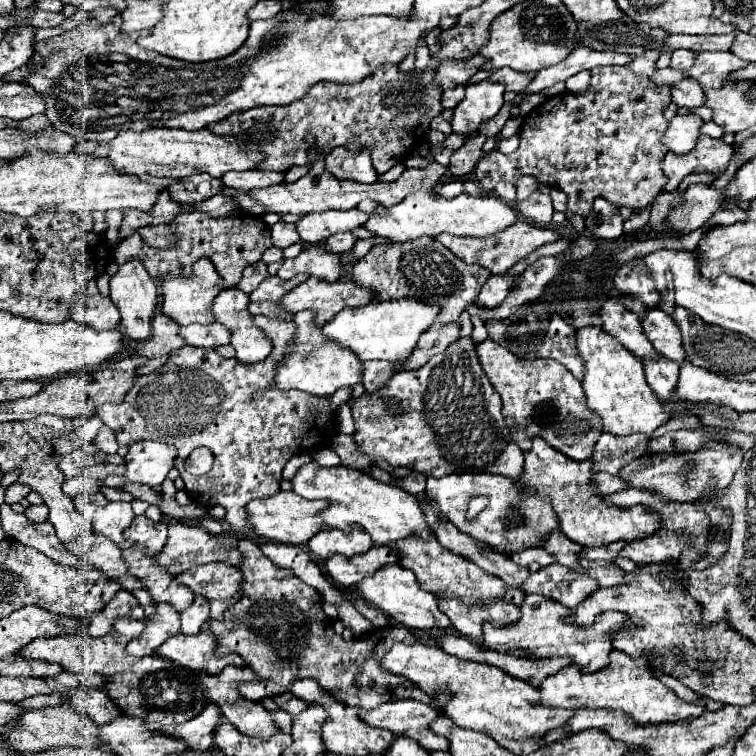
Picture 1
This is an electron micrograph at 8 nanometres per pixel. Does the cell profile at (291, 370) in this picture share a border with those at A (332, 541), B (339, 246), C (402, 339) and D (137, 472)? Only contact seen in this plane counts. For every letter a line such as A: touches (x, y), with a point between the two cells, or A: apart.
A: apart
B: apart
C: touches (339, 345)
D: apart

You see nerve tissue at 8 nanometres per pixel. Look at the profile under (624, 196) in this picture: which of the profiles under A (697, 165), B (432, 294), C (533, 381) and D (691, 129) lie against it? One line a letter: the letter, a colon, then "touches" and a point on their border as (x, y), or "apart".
A: touches (663, 171)
B: apart
C: apart
D: touches (662, 138)

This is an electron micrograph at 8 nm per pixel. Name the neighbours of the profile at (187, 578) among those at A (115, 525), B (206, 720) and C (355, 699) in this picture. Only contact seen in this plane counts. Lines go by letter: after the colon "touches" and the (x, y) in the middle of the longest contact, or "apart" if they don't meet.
A: apart
B: apart
C: touches (236, 600)

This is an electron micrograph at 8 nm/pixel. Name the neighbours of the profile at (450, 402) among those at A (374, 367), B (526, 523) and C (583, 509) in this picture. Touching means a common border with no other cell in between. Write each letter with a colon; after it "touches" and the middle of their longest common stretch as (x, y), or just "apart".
A: touches (384, 384)
B: touches (472, 472)
C: touches (522, 465)

